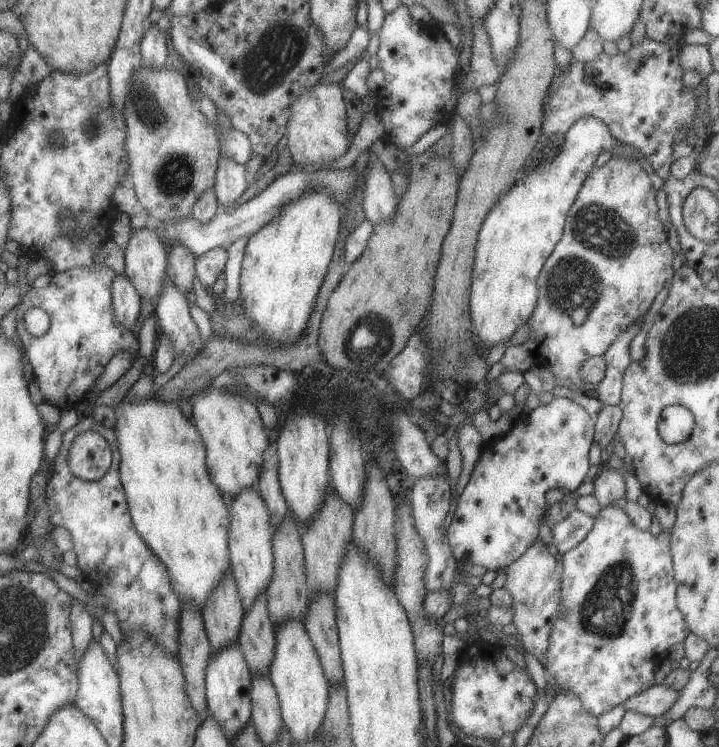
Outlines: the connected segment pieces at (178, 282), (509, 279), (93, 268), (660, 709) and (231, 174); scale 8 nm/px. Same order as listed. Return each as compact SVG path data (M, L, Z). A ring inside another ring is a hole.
M172 245L171 251L166 256L166 279L169 280L177 291L185 293L192 292L194 270L193 254L190 254L182 245Z
M583 116L579 118L568 130L565 132L563 136L563 148L561 148L561 152L557 154L552 162L544 161L539 163L534 163L530 167L525 168L523 172L523 176L519 174L521 180L516 180L514 186L503 196L500 197L500 200L491 208L491 211L487 214L485 221L482 223L481 229L479 230L476 246L475 246L475 255L474 255L474 268L472 271L471 281L469 285L469 303L468 308L470 311L470 322L472 323L472 334L474 339L478 339L478 342L481 345L484 345L484 349L482 350L482 358L485 359L486 355L490 352L490 349L498 344L502 344L504 346L508 346L510 343L510 339L515 333L515 331L520 328L522 325L528 322L528 319L532 316L533 310L536 308L536 303L538 300L538 289L537 282L538 277L543 269L543 264L545 263L545 258L553 252L553 248L555 248L555 244L557 244L557 240L561 238L561 232L563 232L563 222L565 222L565 216L567 216L569 208L571 204L575 201L587 174L590 173L593 168L593 163L596 160L596 157L599 155L601 151L612 150L615 147L617 141L613 139L610 131L605 127L605 124L602 124L598 119Z
M93 263L89 267L74 267L62 272L54 273L48 286L45 288L29 289L21 304L17 306L16 329L21 340L24 352L29 359L31 369L33 369L32 379L38 385L44 403L56 407L62 411L73 411L73 408L84 402L90 389L94 386L95 380L103 373L107 362L118 351L131 352L135 358L138 356L139 344L135 336L127 331L122 325L117 325L112 318L112 297L110 286L112 279L115 279L115 272L111 268L106 268L103 264ZM31 308L41 308L50 318L50 328L42 336L32 336L25 330L22 317Z
M653 684L650 688L625 700L622 706L626 712L636 712L655 718L663 715L674 704L677 696L675 690L670 690L663 684Z
M220 154L213 188L219 209L237 202L248 186L243 166Z

